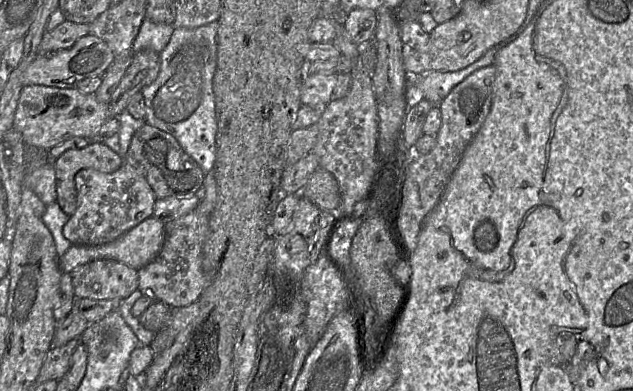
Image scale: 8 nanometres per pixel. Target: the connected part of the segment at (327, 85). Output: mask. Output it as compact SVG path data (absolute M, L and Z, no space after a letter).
M337 73L306 75L300 91L302 105L326 107L332 100L332 94L337 84L337 79Z

